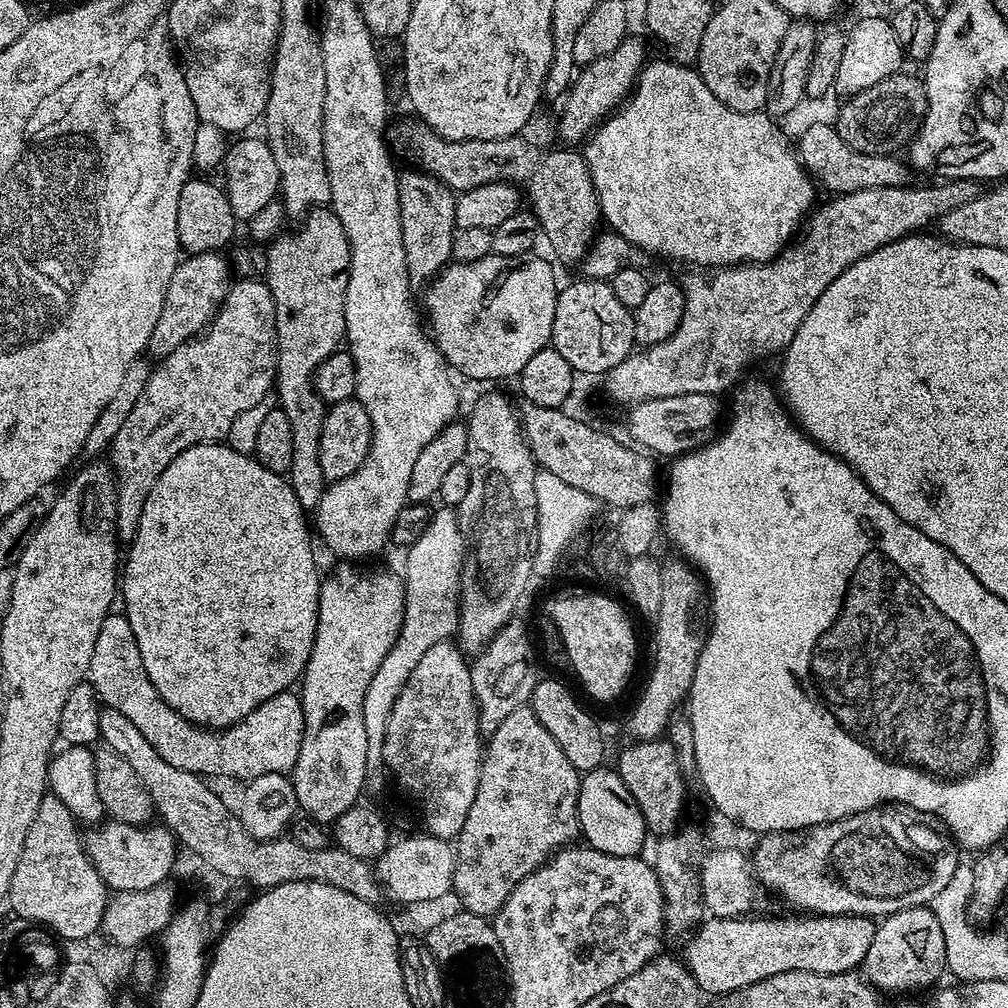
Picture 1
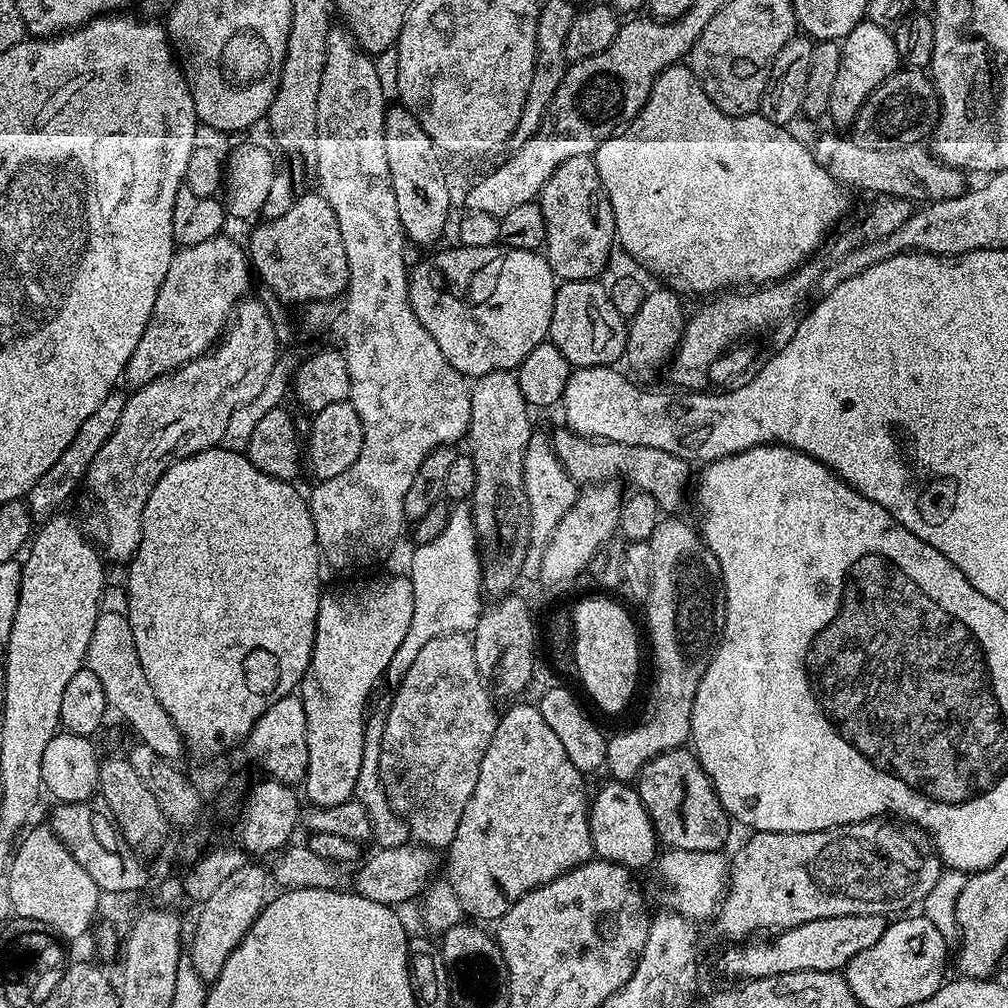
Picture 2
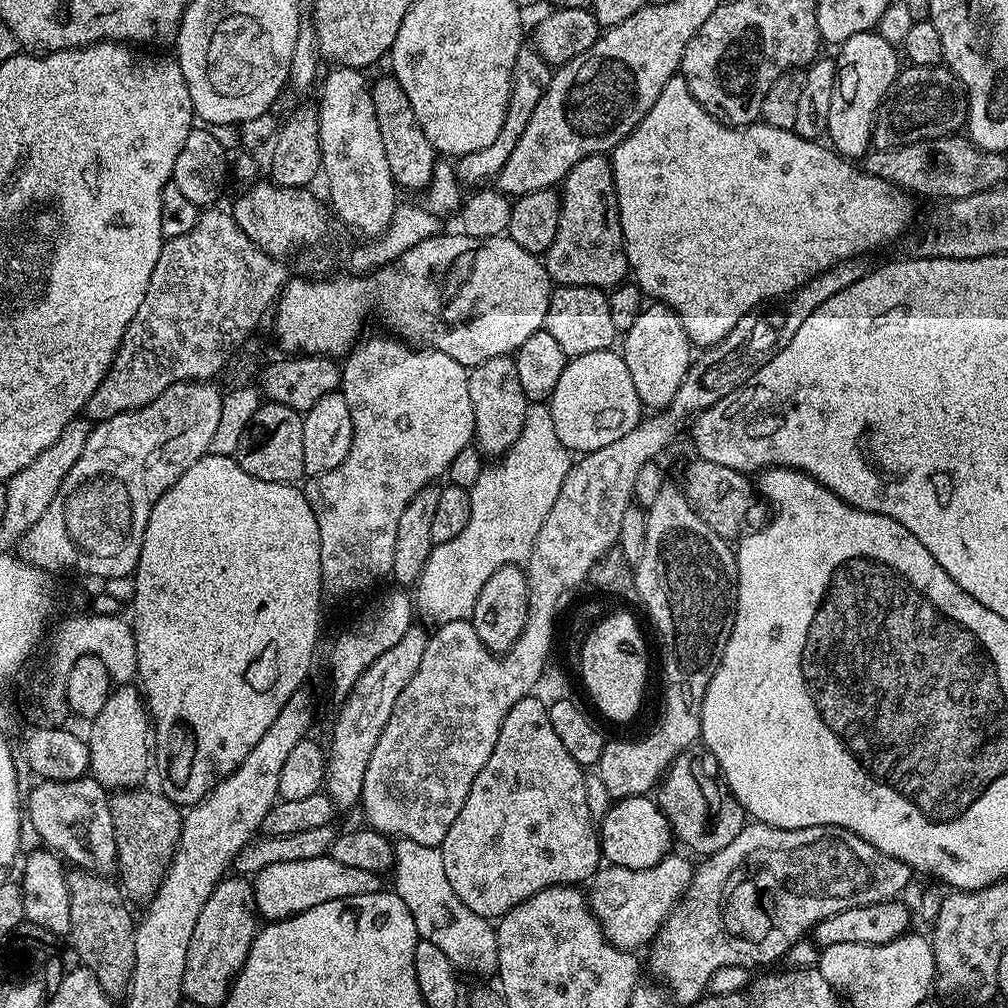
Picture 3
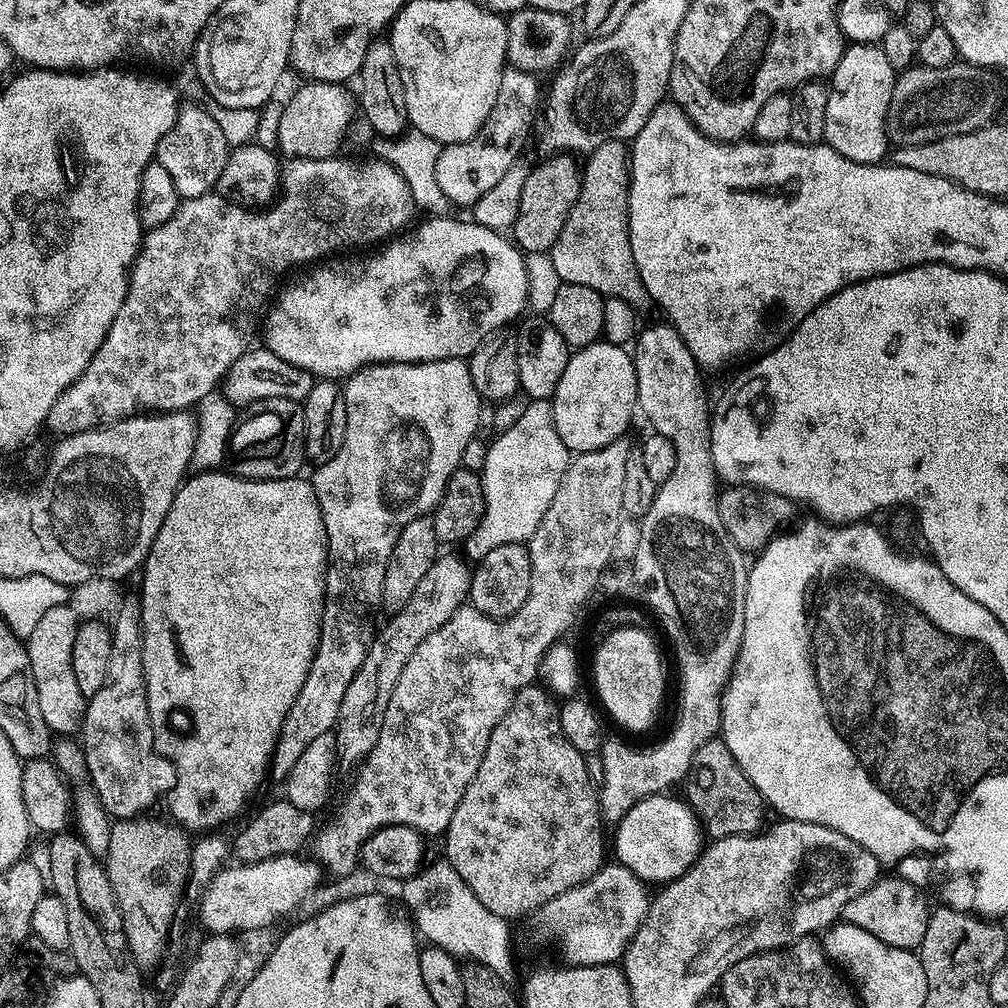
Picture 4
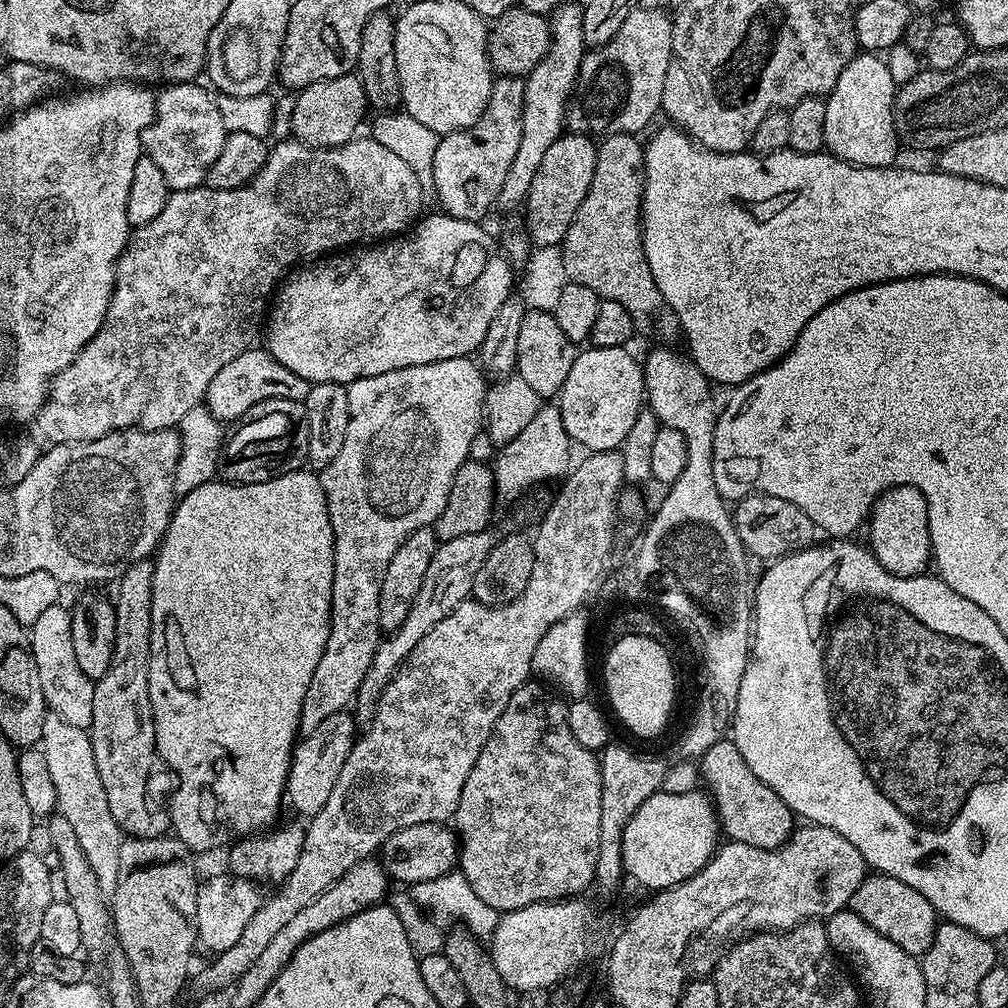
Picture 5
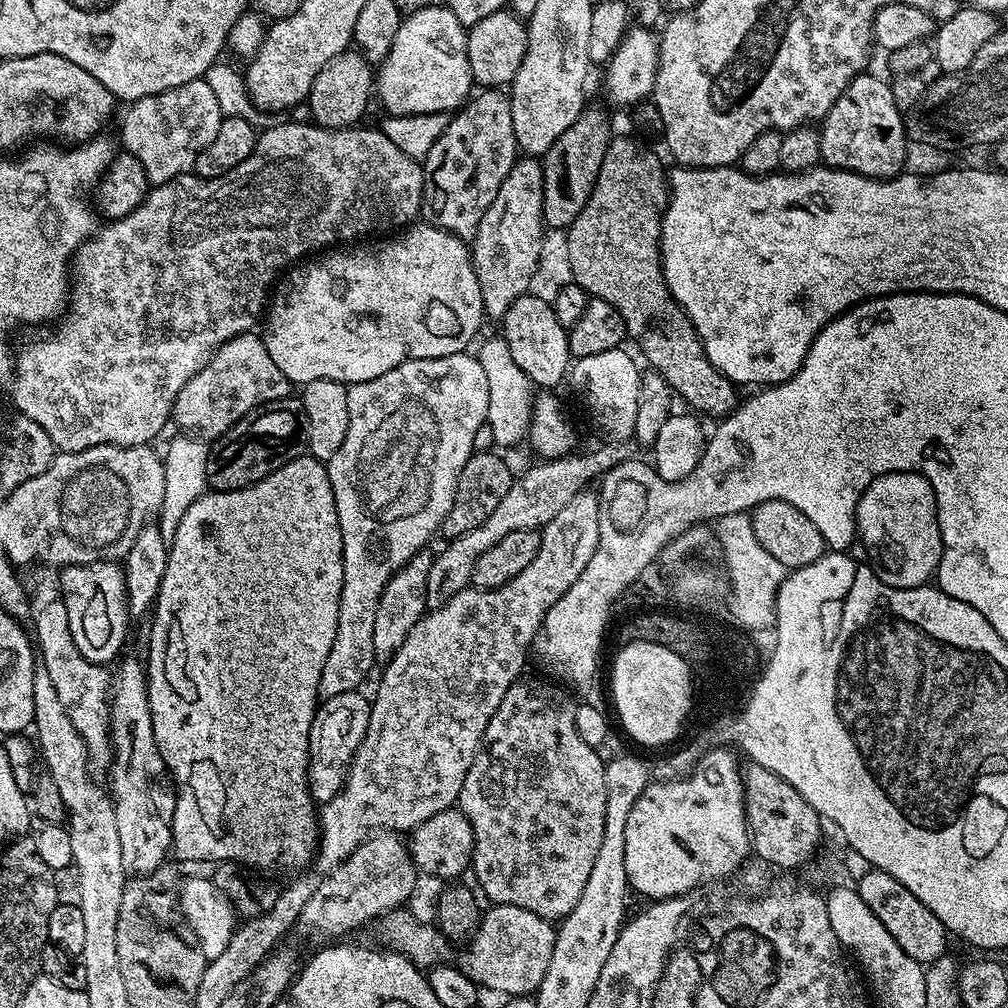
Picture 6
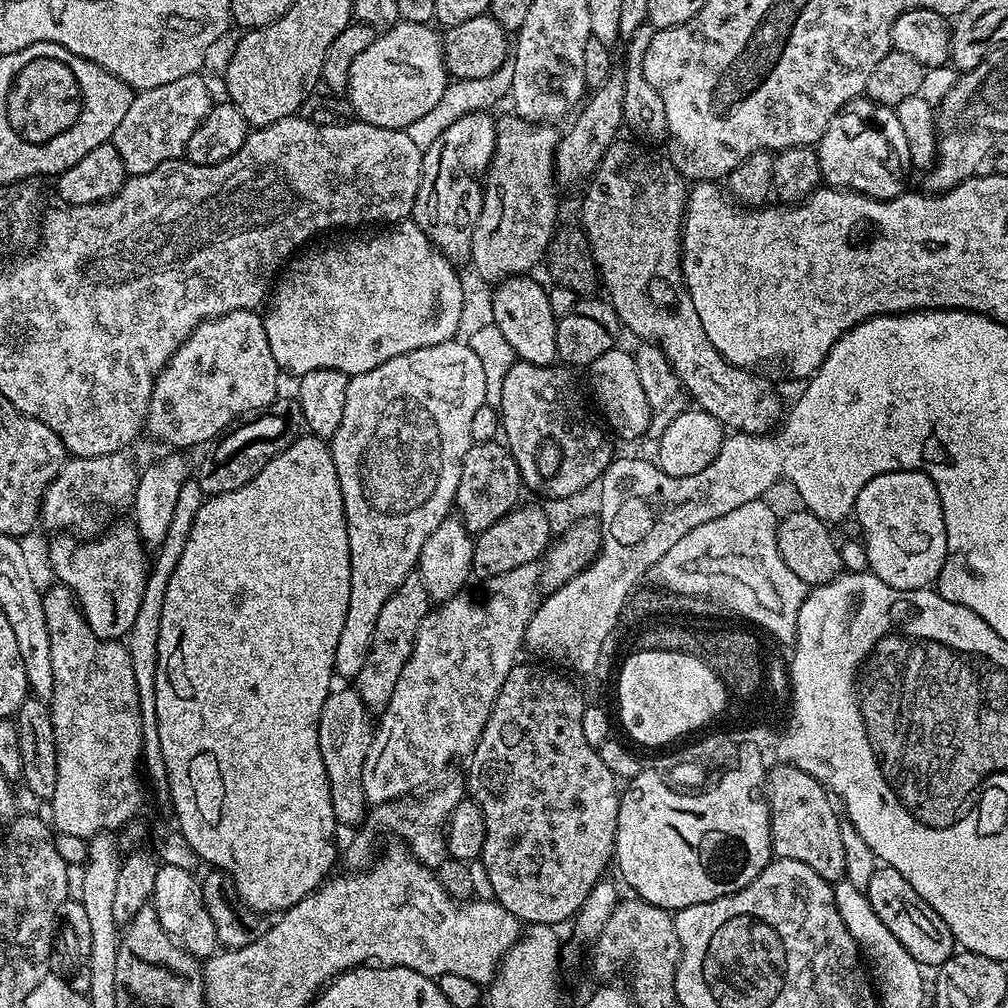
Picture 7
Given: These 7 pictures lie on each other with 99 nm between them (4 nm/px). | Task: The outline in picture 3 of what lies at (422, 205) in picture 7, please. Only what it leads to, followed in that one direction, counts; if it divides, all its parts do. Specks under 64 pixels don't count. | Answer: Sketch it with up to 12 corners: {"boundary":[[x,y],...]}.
{"boundary":[[520,46],[498,138],[455,161],[461,185],[498,176],[551,82],[553,65]]}

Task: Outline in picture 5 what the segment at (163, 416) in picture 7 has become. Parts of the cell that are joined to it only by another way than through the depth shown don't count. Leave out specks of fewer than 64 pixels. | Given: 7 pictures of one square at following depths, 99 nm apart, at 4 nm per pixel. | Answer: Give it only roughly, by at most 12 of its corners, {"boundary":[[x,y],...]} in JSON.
{"boundary":[[263,347],[226,362],[208,413],[235,422],[250,406],[308,396],[306,378]]}

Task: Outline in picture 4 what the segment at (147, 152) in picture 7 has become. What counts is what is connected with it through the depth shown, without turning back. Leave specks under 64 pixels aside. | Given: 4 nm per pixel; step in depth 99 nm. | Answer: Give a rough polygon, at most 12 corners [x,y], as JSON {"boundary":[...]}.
{"boundary":[[181,107],[156,160],[185,200],[215,189],[230,149],[204,108]]}

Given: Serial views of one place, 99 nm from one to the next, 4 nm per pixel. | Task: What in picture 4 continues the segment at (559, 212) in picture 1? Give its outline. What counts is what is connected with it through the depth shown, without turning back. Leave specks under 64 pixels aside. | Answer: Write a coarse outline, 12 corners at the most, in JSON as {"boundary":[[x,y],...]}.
{"boundary":[[625,141],[587,153],[557,281],[649,307],[628,233]]}

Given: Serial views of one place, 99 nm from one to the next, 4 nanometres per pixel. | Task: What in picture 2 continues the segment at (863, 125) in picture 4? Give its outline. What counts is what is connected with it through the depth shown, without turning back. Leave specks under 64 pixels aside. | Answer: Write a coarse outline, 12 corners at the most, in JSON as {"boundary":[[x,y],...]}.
{"boundary":[[877,24],[854,26],[828,116],[844,130],[901,67],[896,37]]}

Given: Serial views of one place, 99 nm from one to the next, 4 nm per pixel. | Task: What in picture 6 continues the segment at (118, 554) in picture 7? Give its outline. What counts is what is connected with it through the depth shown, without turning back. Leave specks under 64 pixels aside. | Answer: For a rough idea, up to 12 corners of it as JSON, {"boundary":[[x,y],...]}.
{"boundary":[[123,567],[59,572],[59,599],[82,658],[121,655],[130,623]]}

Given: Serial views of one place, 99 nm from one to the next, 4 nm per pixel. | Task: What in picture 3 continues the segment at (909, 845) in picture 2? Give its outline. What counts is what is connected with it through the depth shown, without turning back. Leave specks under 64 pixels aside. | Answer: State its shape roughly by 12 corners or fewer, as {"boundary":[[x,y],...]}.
{"boundary":[[759,822],[701,859],[649,970],[723,968],[897,899],[913,869],[838,826]]}

